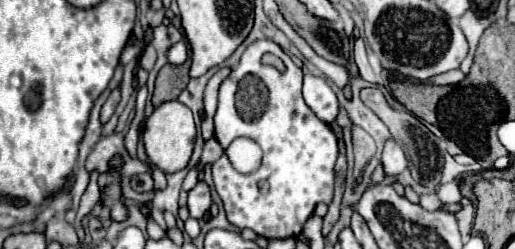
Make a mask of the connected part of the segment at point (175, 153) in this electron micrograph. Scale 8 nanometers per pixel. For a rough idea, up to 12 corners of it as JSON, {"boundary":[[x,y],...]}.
{"boundary":[[177,100],[157,106],[143,132],[151,164],[183,170],[193,154],[193,114]]}

